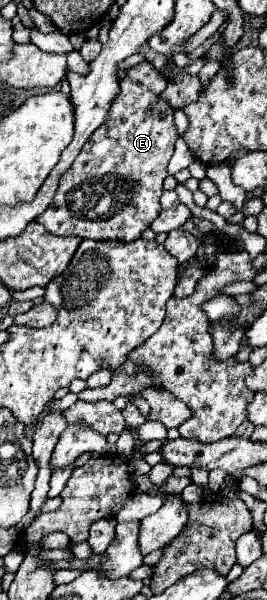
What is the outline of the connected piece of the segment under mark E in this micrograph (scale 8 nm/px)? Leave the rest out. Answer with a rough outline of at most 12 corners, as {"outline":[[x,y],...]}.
{"outline":[[140,63],[36,221],[134,241],[178,131]]}

